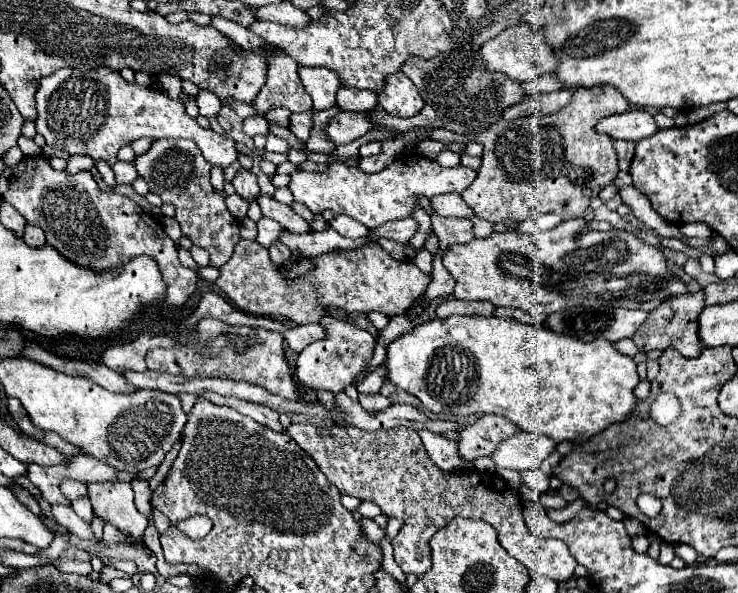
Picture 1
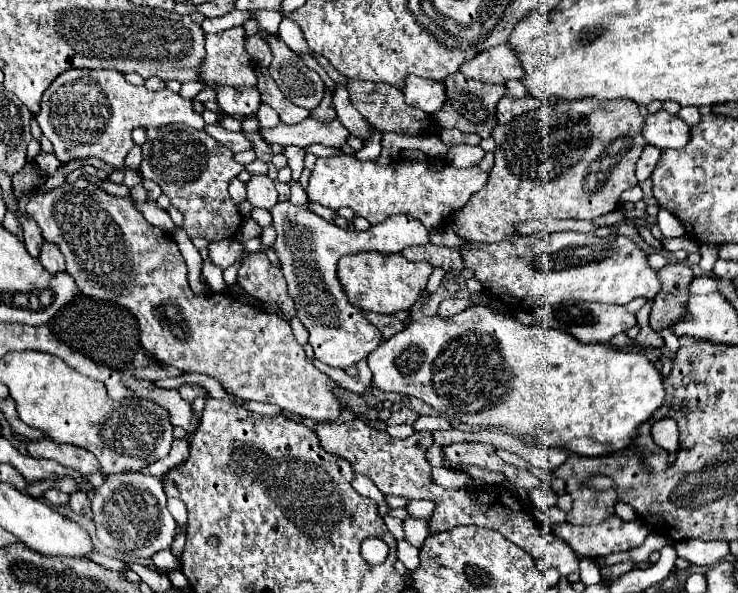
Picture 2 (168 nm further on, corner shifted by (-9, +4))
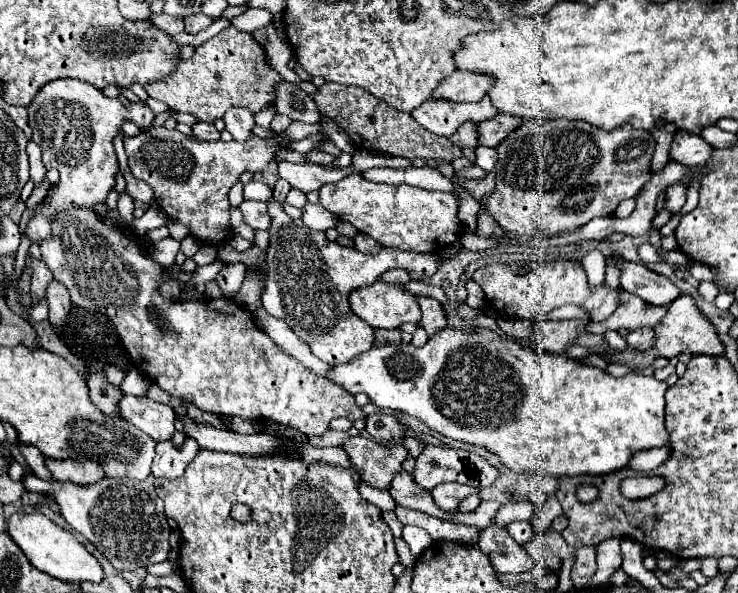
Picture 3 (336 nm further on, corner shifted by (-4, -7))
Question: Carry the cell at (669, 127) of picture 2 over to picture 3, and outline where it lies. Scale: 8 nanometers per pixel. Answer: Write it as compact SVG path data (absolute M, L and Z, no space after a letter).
M678 131L674 135L670 155L678 163L696 167L696 165L706 165L708 159L712 159L712 147L700 135Z

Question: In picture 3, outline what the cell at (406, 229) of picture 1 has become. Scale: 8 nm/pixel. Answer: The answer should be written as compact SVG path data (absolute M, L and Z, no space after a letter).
M268 203L268 211L272 215L272 229L270 229L270 247L266 251L268 281L266 281L266 291L262 295L262 305L270 315L282 319L300 337L300 341L308 343L312 353L328 365L346 363L374 345L374 327L370 327L350 309L348 295L354 289L372 285L388 269L406 269L412 279L426 279L438 271L434 253L412 253L412 251L382 247L382 251L376 255L364 255L358 249L342 247L336 241L328 241L324 233L308 229L300 219L290 219L280 203Z

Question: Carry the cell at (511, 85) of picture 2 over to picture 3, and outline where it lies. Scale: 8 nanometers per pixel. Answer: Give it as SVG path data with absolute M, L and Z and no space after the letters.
M488 97L476 103L452 103L452 101L438 101L426 99L420 107L412 111L414 119L432 131L434 135L450 137L462 123L482 123L496 115L496 107L490 103Z

